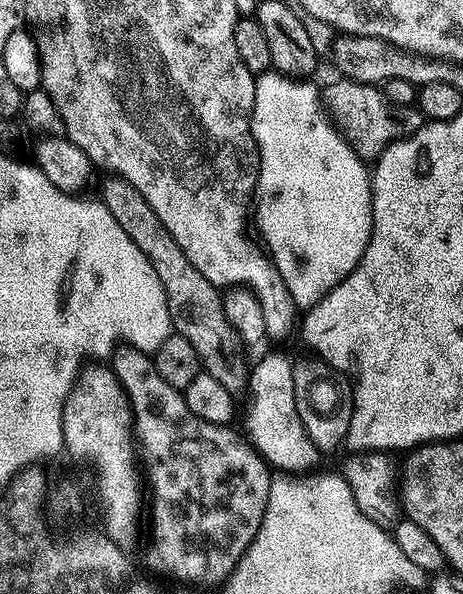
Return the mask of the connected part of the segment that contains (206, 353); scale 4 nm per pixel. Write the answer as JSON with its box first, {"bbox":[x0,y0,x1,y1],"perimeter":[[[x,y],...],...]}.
{"bbox":[98,174,247,393],"perimeter":[[[112,174],[104,175],[103,178],[99,184],[98,197],[119,226],[126,231],[127,236],[135,242],[135,246],[146,254],[155,274],[159,274],[159,282],[167,298],[172,331],[191,342],[203,371],[211,374],[211,378],[219,378],[219,382],[223,382],[229,392],[240,393],[240,388],[242,391],[247,384],[247,364],[245,368],[244,362],[233,349],[235,340],[225,322],[225,311],[221,305],[222,293],[211,282],[207,282],[207,278],[203,278],[199,270],[191,266],[175,238],[163,226],[158,214],[131,182]]]}

